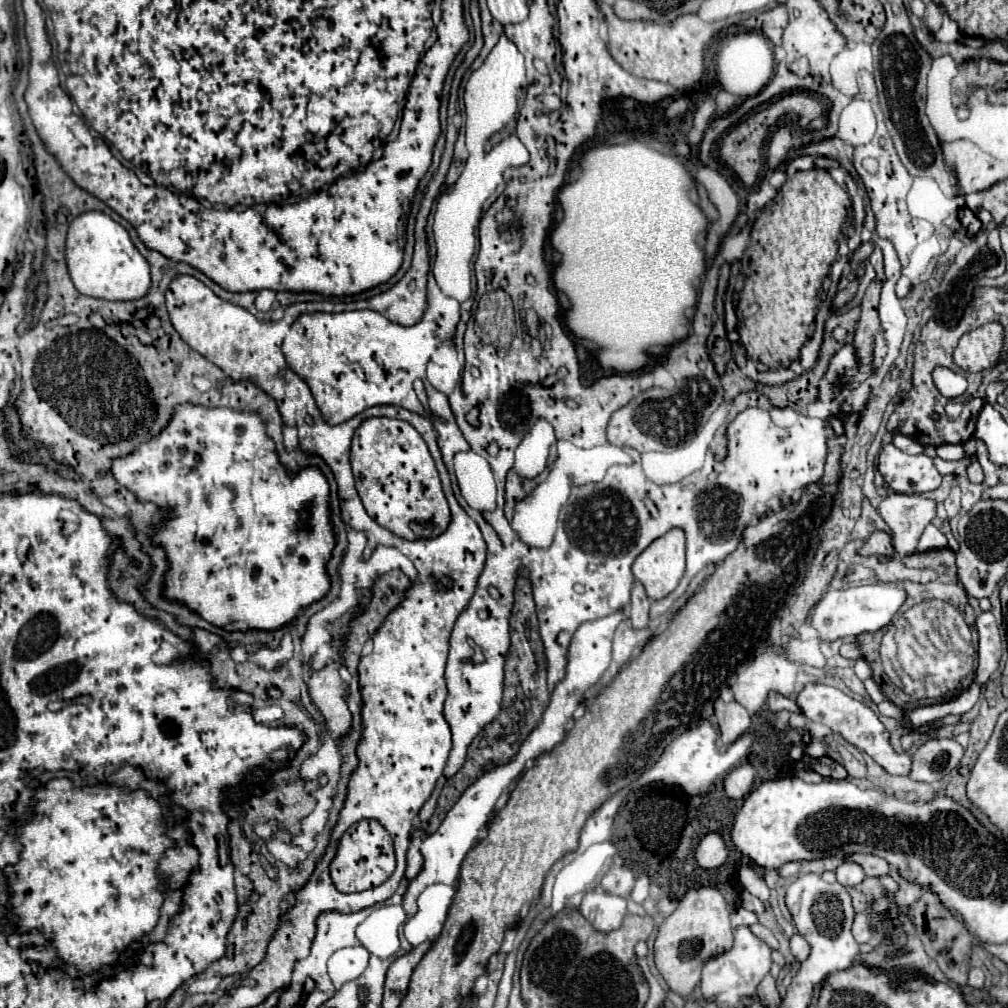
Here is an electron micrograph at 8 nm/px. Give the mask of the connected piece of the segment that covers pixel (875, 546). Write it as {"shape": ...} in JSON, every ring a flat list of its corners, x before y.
{"shape":[[874,532,866,540,866,544,862,546,860,554,862,556,872,556,872,554,876,554,876,556,890,556,890,554,894,554,892,536,888,532]]}

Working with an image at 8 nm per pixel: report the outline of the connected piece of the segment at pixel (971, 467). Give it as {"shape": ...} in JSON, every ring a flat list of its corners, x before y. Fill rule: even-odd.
{"shape":[[970,456,970,464,968,464,966,472,968,472,970,482,982,482,982,468,980,468,976,456]]}

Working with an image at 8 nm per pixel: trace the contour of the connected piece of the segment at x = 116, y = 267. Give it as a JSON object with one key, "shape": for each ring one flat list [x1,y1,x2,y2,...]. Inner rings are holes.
{"shape":[[86,212,74,218,66,238,66,262,76,290,104,300,138,300,150,290,150,264,136,250,124,226,102,212]]}

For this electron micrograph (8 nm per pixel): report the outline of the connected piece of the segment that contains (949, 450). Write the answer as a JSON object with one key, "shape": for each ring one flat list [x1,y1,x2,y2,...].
{"shape":[[942,444,942,446,936,448,936,452,944,460,962,460,964,458,962,444]]}

